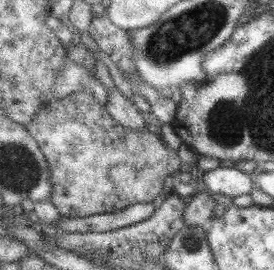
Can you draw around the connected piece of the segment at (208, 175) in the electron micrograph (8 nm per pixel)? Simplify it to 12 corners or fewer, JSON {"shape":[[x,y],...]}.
{"shape":[[219,165],[202,175],[205,189],[229,198],[249,193],[251,174]]}

